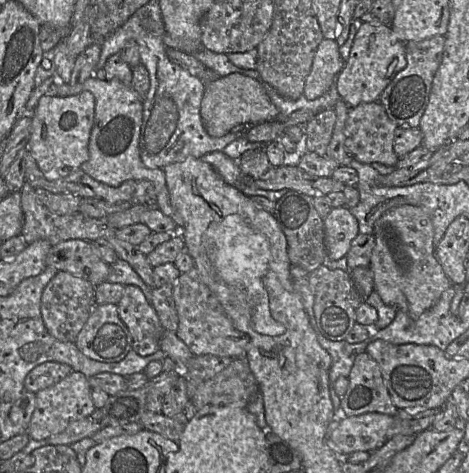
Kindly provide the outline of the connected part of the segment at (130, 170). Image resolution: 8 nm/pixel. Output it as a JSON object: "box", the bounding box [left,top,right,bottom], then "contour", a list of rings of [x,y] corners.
{"box":[47,76,184,230],"contour":[[[94,76],[88,78],[82,85],[75,86],[58,82],[55,78],[55,83],[47,94],[71,96],[83,90],[91,92],[95,98],[95,115],[89,140],[89,159],[81,165],[80,169],[96,181],[112,187],[118,187],[128,180],[153,182],[157,193],[155,206],[173,219],[179,230],[182,230],[184,220],[171,204],[164,170],[149,169],[145,167],[140,158],[139,137],[143,117],[143,99],[132,86],[127,86],[118,79],[101,81]]]}

